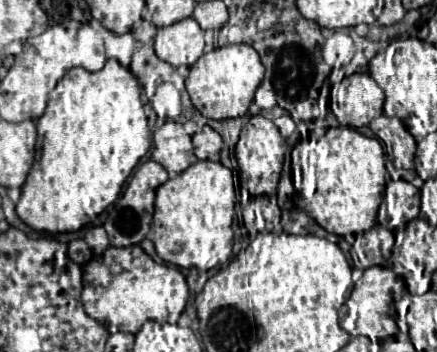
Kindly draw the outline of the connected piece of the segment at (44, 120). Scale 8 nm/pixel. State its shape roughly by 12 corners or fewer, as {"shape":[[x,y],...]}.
{"shape":[[71,68],[17,202],[75,232],[151,148],[137,76]]}

